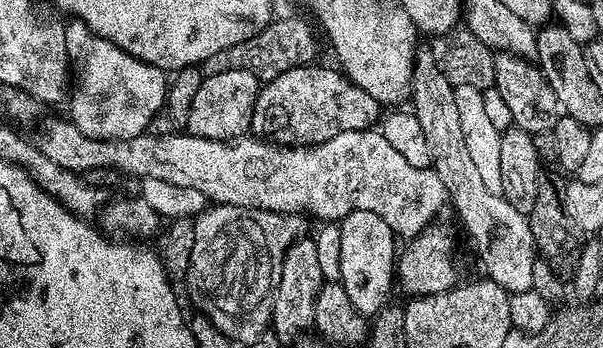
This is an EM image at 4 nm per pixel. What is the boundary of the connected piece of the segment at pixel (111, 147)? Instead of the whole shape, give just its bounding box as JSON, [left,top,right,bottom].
[36,119,449,239]

